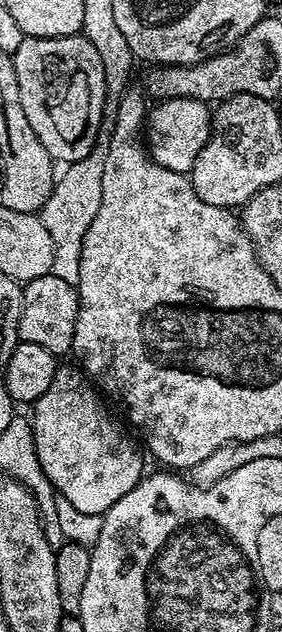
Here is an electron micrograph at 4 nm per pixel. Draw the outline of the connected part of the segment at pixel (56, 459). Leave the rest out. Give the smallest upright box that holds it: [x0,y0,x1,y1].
[29,364,144,515]

